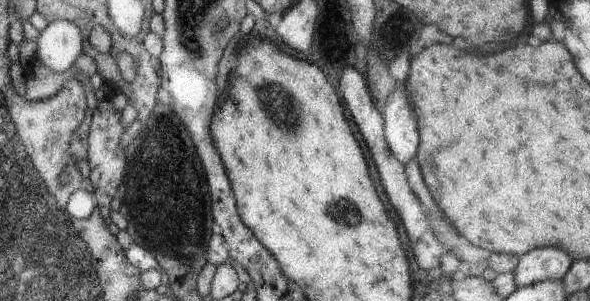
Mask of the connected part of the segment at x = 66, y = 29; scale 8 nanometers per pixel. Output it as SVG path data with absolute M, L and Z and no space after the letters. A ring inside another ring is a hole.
M63 19L48 22L35 42L35 57L53 72L72 66L83 48L80 28Z

